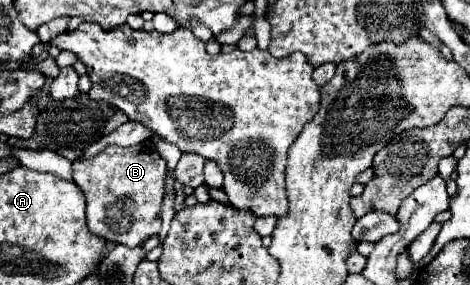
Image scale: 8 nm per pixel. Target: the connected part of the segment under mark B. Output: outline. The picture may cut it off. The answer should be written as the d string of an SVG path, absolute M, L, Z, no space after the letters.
M141 142L137 146L107 146L95 158L73 162L73 182L83 190L87 200L87 226L97 236L125 246L143 244L149 236L161 230L161 200L165 194L165 160L157 154L153 142Z

